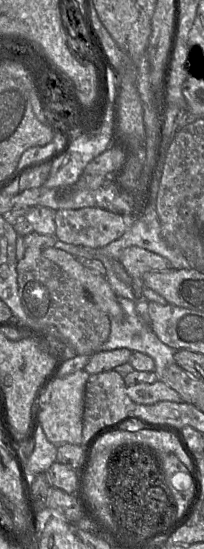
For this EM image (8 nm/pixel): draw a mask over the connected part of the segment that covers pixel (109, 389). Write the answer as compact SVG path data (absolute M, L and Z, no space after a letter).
M115 370L90 375L84 396L82 443L83 451L87 448L93 436L100 430L120 421L124 418L133 417L132 411L135 403L126 393L126 384Z

